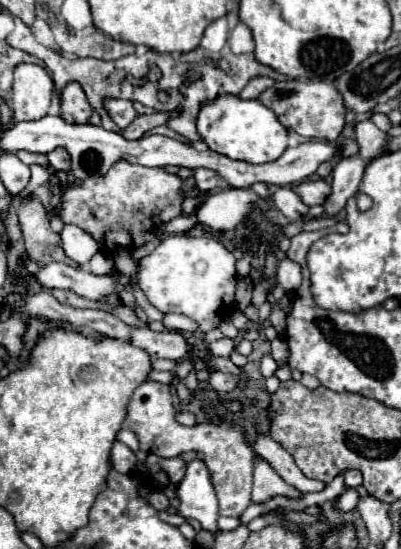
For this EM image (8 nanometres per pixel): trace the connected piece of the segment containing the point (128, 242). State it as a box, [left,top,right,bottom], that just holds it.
[60,162,200,252]

